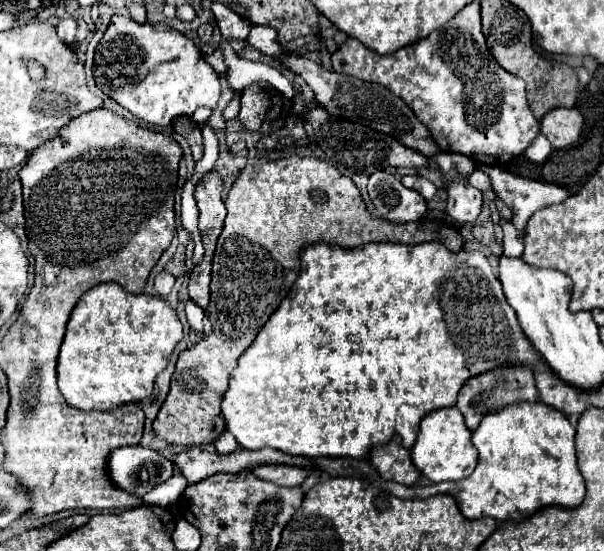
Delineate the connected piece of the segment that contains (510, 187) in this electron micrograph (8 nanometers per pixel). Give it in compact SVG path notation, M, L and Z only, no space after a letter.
M480 166L492 180L498 198L510 206L512 224L522 232L530 216L548 204L558 204L568 198L568 190L550 182L530 180L494 166Z

